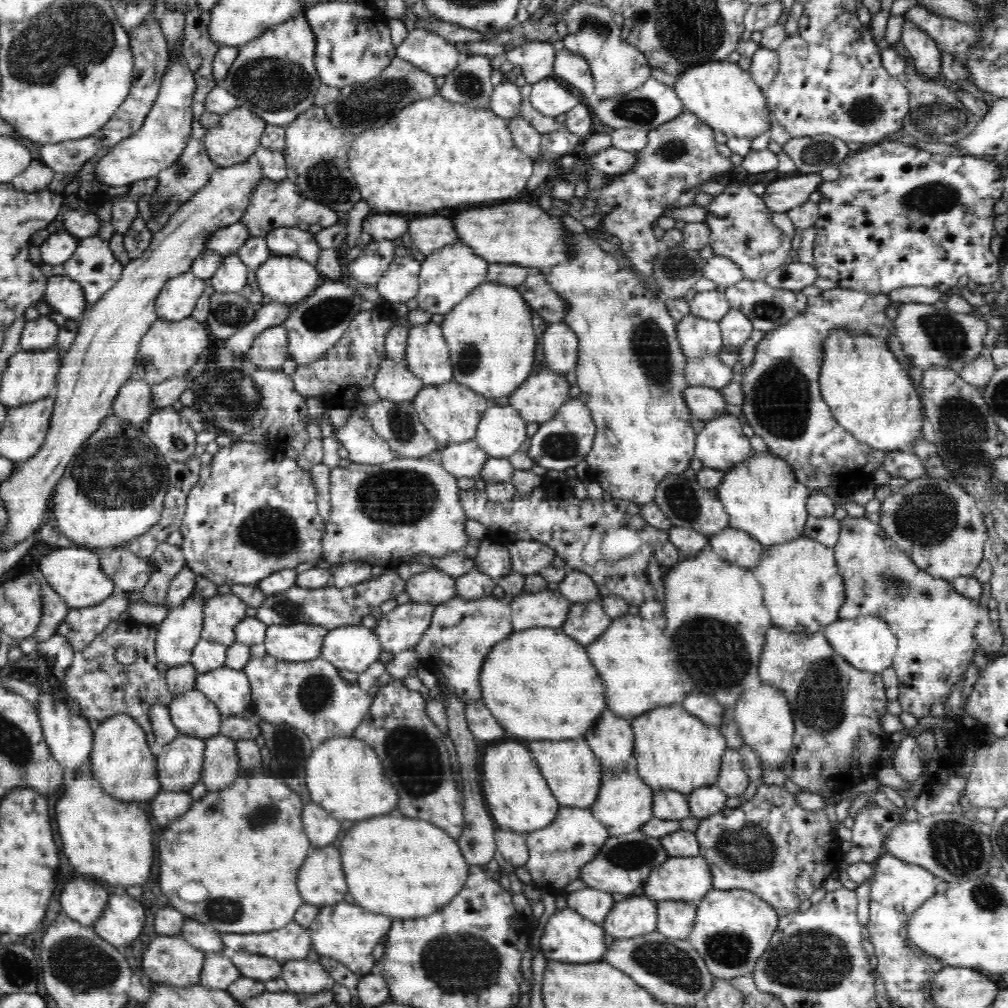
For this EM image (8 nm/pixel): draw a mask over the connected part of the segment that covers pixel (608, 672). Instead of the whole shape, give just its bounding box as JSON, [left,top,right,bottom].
[587,614,687,717]

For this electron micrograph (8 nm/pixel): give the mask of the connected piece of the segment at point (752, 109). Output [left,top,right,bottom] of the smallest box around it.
[674,60,771,140]

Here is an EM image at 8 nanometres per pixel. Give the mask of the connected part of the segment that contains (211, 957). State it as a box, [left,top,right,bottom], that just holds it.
[200,952,240,990]

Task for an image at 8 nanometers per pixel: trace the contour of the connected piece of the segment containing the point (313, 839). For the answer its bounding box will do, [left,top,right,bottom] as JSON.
[302,803,340,848]

